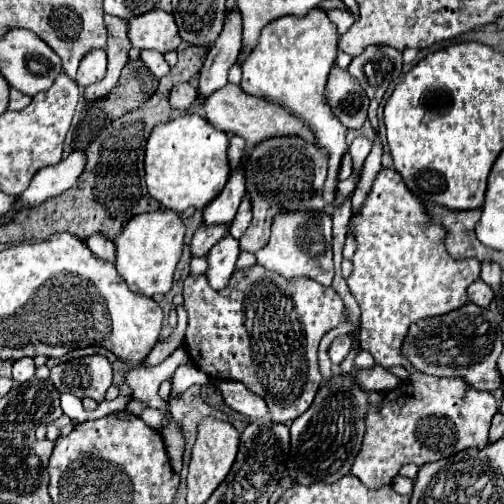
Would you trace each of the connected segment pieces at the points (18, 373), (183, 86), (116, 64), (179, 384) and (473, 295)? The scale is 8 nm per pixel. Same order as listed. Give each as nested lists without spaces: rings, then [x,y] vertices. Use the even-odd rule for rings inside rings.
[[[24,357],[24,359],[18,359],[14,361],[12,365],[12,379],[18,381],[18,383],[24,383],[28,379],[34,377],[34,361],[30,357]]]
[[[178,83],[170,89],[170,107],[176,109],[186,109],[192,105],[192,101],[196,99],[196,87],[190,83]]]
[[[104,13],[104,23],[106,23],[106,29],[108,29],[108,45],[106,45],[108,71],[106,71],[106,75],[100,83],[94,83],[92,87],[86,89],[86,101],[106,97],[110,93],[110,89],[118,83],[120,71],[128,61],[128,49],[130,49],[128,21]]]
[[[184,363],[184,365],[178,365],[176,373],[174,373],[174,393],[182,393],[184,389],[188,389],[190,385],[206,385],[210,383],[208,375],[204,375],[200,369],[196,369],[194,363]]]
[[[476,281],[468,287],[468,297],[472,303],[480,307],[488,307],[494,301],[494,291],[484,281]]]

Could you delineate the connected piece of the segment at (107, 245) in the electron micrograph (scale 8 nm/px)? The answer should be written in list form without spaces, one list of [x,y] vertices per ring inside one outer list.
[[[90,235],[90,237],[86,239],[86,245],[92,249],[94,255],[98,255],[98,257],[104,259],[104,261],[114,261],[114,257],[116,257],[114,241],[104,239],[104,235]]]

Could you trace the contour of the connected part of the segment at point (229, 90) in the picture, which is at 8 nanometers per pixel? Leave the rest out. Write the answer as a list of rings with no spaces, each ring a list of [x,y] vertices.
[[[226,83],[222,89],[214,91],[204,101],[204,113],[206,113],[208,123],[212,123],[216,129],[220,129],[228,135],[242,137],[248,147],[258,145],[260,141],[264,141],[268,137],[274,137],[274,135],[300,135],[300,137],[306,137],[306,139],[314,139],[312,131],[308,131],[308,127],[304,127],[300,123],[300,119],[296,119],[294,115],[284,111],[284,107],[280,107],[272,101],[260,99],[260,97],[248,95],[238,85],[232,85],[232,83]]]

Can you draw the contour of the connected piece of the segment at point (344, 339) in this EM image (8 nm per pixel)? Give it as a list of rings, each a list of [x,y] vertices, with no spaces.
[[[340,335],[340,337],[336,337],[336,339],[330,343],[328,355],[330,355],[330,359],[332,359],[334,365],[340,365],[340,363],[344,361],[344,357],[346,357],[348,351],[350,351],[350,345],[352,345],[350,335]]]

